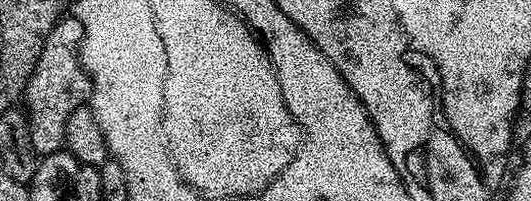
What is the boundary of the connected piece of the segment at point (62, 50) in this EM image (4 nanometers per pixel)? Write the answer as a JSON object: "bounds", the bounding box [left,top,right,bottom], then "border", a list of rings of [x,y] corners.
{"bounds":[24,17,92,156],"border":[[[63,17],[48,33],[44,49],[36,61],[36,69],[30,74],[24,92],[24,110],[30,125],[30,143],[35,156],[51,155],[63,150],[66,141],[68,117],[87,102],[92,90],[90,77],[82,66],[82,39],[84,29],[73,17]]]}

